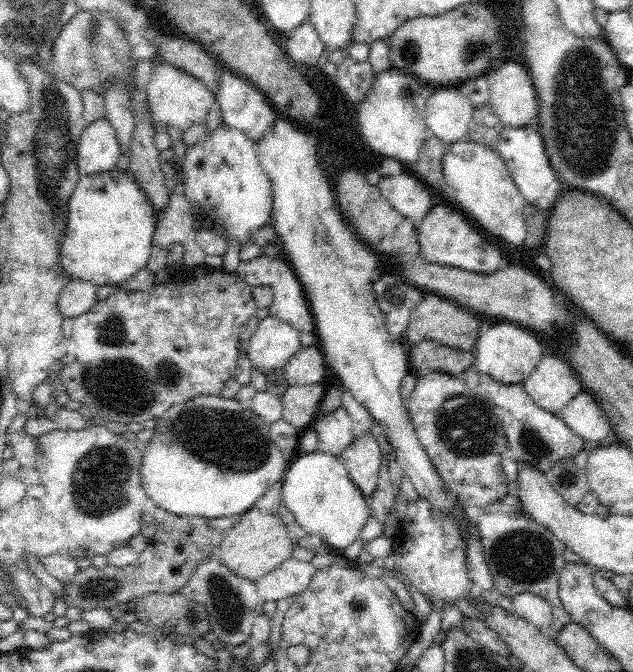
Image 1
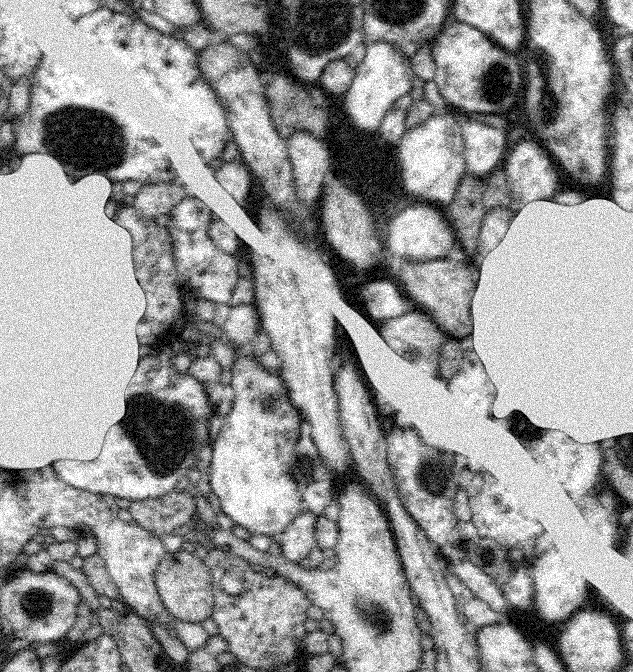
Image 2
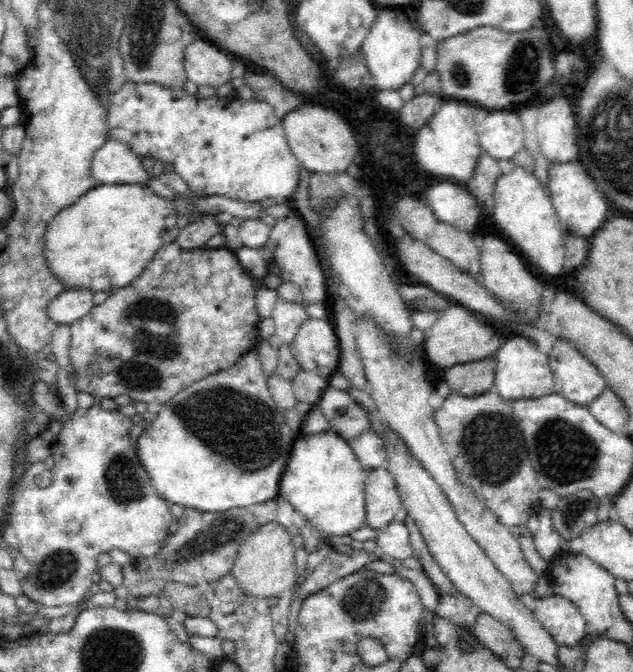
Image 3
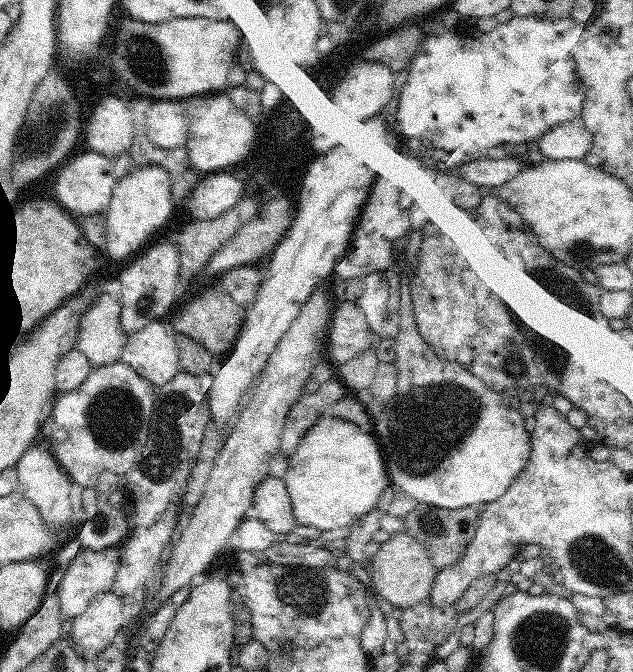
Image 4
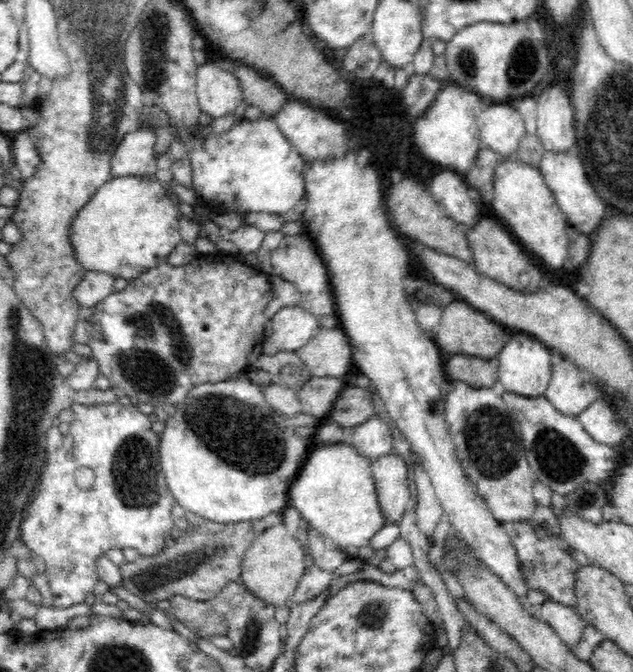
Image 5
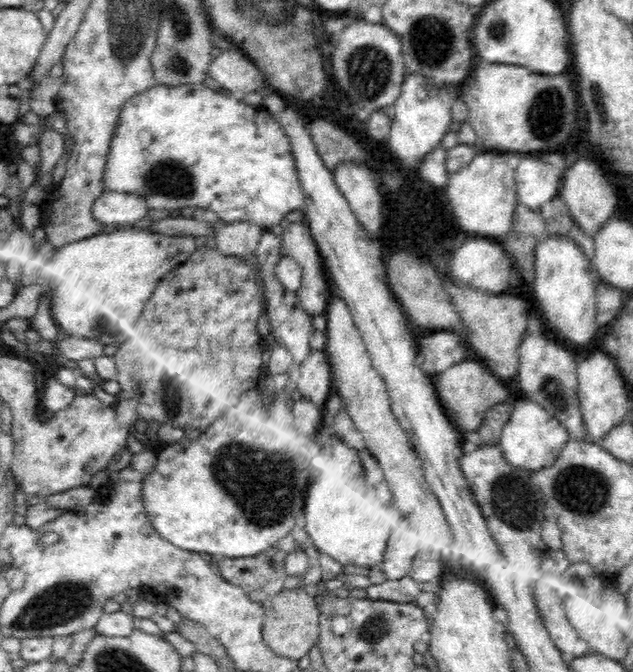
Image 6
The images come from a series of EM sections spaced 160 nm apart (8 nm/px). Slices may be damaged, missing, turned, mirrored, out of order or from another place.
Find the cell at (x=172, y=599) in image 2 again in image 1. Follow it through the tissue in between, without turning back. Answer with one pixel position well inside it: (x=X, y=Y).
(x=257, y=543)

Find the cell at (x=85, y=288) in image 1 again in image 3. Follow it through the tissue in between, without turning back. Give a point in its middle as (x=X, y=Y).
(x=74, y=304)

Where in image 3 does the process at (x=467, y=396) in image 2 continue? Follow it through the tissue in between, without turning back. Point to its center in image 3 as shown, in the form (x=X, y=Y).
(x=522, y=372)

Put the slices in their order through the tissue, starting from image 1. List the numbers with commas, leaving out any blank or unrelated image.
1, 5, 3, 4, 6, 2

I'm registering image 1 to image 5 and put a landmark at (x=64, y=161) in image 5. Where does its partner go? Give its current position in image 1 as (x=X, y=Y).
(x=19, y=172)

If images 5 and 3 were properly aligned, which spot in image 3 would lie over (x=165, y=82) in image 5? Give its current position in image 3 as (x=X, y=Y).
(x=158, y=73)

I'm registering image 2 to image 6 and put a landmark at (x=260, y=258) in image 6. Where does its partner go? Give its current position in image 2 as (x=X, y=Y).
(x=185, y=224)

